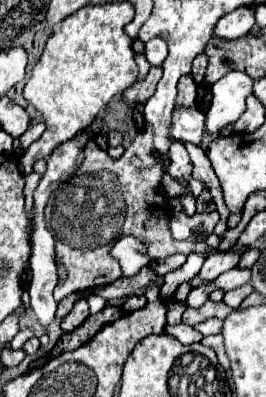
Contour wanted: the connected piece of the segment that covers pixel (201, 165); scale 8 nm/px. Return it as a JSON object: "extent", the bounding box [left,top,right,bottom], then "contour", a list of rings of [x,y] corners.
{"extent":[184,144,230,236],"contour":[[[184,144],[184,146],[186,146],[186,150],[188,150],[188,154],[190,154],[190,158],[192,158],[192,166],[194,166],[192,178],[204,182],[204,184],[208,186],[208,190],[210,190],[214,202],[216,202],[216,210],[218,210],[218,214],[220,214],[220,222],[218,222],[218,228],[216,228],[214,232],[216,232],[218,236],[222,236],[222,234],[226,232],[226,228],[228,228],[226,222],[228,222],[230,210],[228,210],[226,204],[224,204],[224,196],[222,196],[222,188],[220,188],[220,184],[218,184],[218,178],[214,176],[212,164],[210,164],[210,160],[206,158],[206,154],[204,154],[204,150],[202,150],[200,146],[196,146],[196,144]]]}

